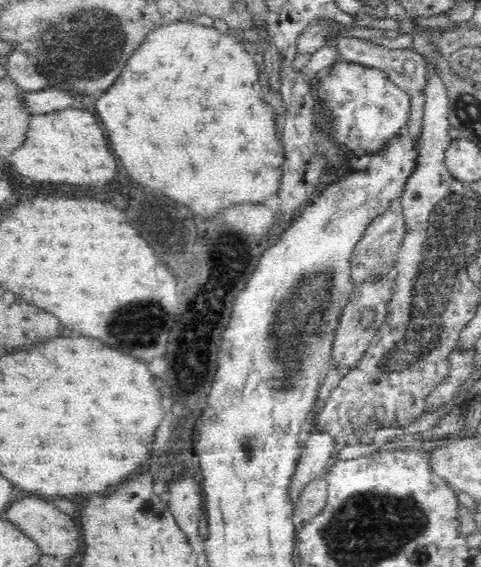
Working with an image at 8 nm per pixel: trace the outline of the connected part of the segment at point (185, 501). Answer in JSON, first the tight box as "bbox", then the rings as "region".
{"bbox":[167,473,204,538],"region":[[[185,473],[183,477],[167,484],[170,492],[168,507],[173,514],[177,525],[185,533],[185,537],[195,538],[200,528],[201,516],[204,516],[204,507],[201,506],[201,495],[193,475]]]}

